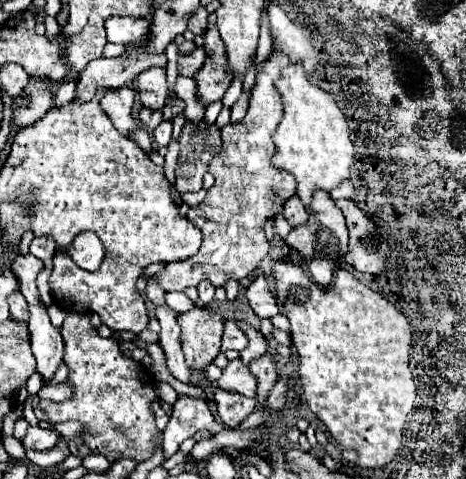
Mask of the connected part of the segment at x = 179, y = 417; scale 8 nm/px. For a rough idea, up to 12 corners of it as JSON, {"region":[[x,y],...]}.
{"region":[[179,396],[163,432],[165,458],[207,428],[221,432],[207,402]]}

